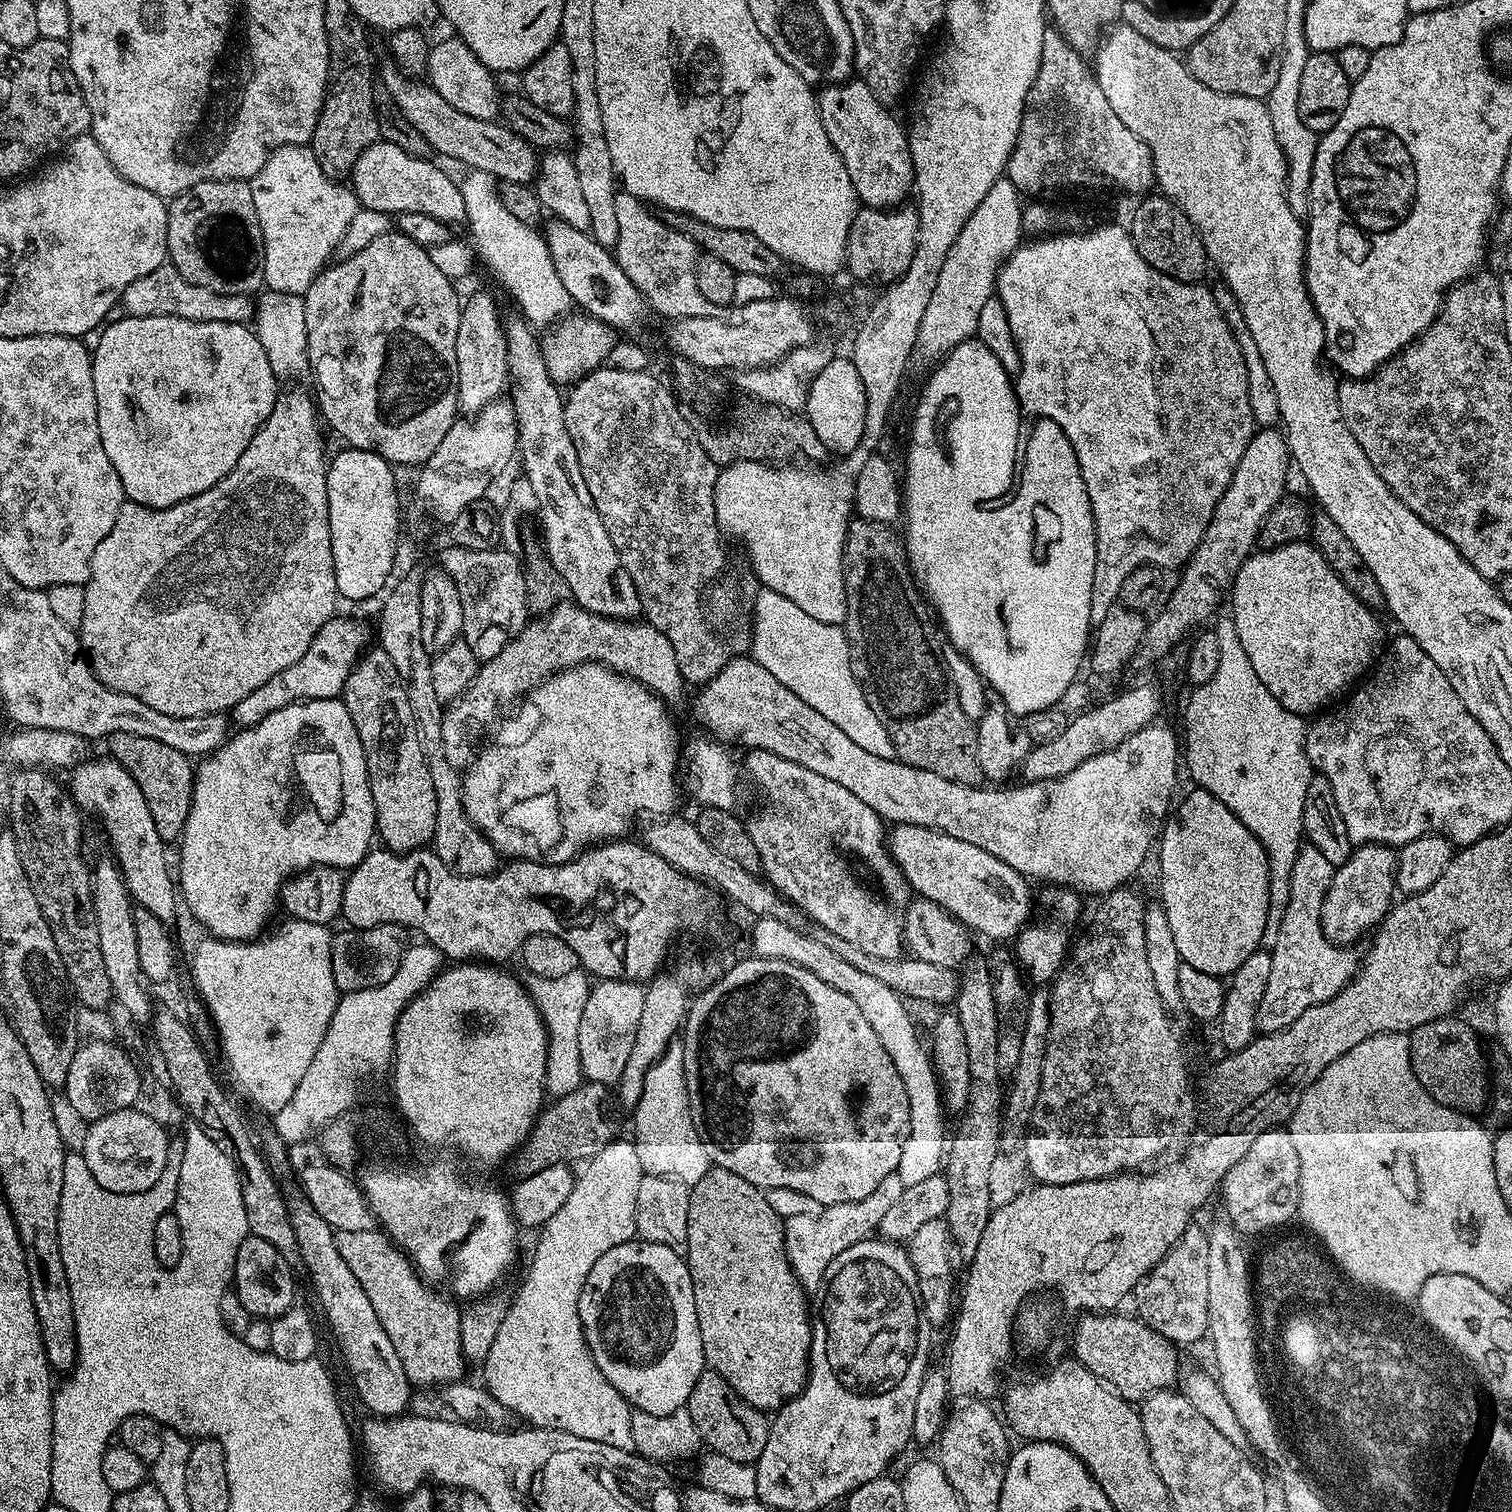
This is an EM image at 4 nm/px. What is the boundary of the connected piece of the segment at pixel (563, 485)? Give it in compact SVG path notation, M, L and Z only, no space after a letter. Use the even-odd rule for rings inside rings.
M523 319L507 321L508 375L510 390L512 388L510 403L516 411L518 460L524 463L523 479L526 481L527 491L540 507L540 524L544 527L542 547L550 558L554 570L562 574L571 599L581 608L613 618L639 617L642 612L640 595L636 592L630 574L626 574L626 570L620 565L618 550L614 550L614 542L610 542L610 534L606 534L606 526L602 526L602 518L594 506L594 498L590 498L590 490L586 490L586 478L582 478L582 470L578 466L578 454L566 430L565 397L556 381L548 377L541 345L537 337L536 340L532 337L531 331L533 332L533 329Z

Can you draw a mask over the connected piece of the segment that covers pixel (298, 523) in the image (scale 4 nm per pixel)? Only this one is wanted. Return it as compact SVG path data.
M281 391L277 395L276 404L272 408L270 418L266 418L266 422L254 434L254 438L250 438L250 446L246 446L246 450L242 450L242 458L238 458L238 466L234 466L234 470L230 470L230 474L226 474L226 478L222 478L214 486L210 486L210 490L206 490L194 498L186 498L169 508L147 508L141 504L131 502L125 502L122 505L118 510L118 518L114 518L114 526L110 530L110 534L106 534L106 538L102 538L102 542L98 542L98 550L94 550L94 558L90 562L90 578L88 583L84 585L86 610L82 613L82 622L78 629L81 649L88 663L91 664L92 671L107 688L113 688L115 692L121 692L122 694L130 694L134 698L146 702L146 706L150 706L154 710L162 710L162 714L170 714L171 716L201 716L207 712L225 713L238 702L242 702L242 698L246 698L246 694L258 690L258 686L262 686L262 682L266 682L277 676L282 670L294 666L294 662L298 662L298 658L302 658L302 654L306 654L314 634L318 634L318 630L322 630L322 626L327 620L331 620L338 612L338 608L336 608L338 593L336 591L336 575L334 574L334 554L330 546L330 510L328 509L328 495L326 494L328 464L326 463L326 456L324 460L324 436L320 433L320 428L322 429L321 423L318 421L318 410L309 393L307 396L304 392Z

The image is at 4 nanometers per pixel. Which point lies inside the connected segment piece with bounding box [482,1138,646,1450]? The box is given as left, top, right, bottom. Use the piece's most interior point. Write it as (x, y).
(539, 1366)

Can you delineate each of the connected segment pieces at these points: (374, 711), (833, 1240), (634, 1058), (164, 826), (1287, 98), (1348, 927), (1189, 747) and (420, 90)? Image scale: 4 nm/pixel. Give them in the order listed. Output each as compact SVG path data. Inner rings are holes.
M372 646L363 653L361 659L356 661L356 665L352 668L352 672L346 678L344 683L344 691L342 699L346 710L350 714L350 718L354 722L354 726L358 730L358 738L362 742L362 750L366 754L366 766L368 767L368 777L370 778L370 794L374 798L374 810L376 811L376 836L378 837L385 849L390 852L415 852L423 849L425 846L431 845L432 835L434 834L434 818L438 814L438 802L434 802L434 782L430 782L430 770L428 762L424 758L424 751L420 745L421 740L418 738L418 730L416 729L416 718L412 713L411 704L408 701L408 689L404 680L401 679L399 673L396 672L394 662L390 658L390 654L386 654L384 649L379 646Z
M889 1178L870 1194L870 1198L858 1202L842 1202L821 1207L816 1215L798 1214L798 1218L784 1220L784 1251L796 1271L800 1285L805 1293L812 1294L816 1287L824 1284L824 1271L842 1254L842 1250L850 1250L858 1242L869 1239L879 1229L882 1218L890 1206L900 1197L901 1185Z
M666 972L653 977L647 985L641 1013L641 1021L638 1022L637 1033L634 1036L634 1045L630 1050L629 1061L622 1072L622 1078L616 1085L616 1091L621 1102L628 1108L635 1107L642 1096L645 1086L645 1076L648 1069L659 1060L662 1053L668 1048L673 1036L679 1031L688 1009L688 994L684 991L682 982L675 975Z
M119 732L107 737L106 744L112 751L109 752L111 759L119 762L132 775L142 792L142 798L146 798L146 806L150 806L150 818L154 818L154 830L158 830L161 840L179 841L184 834L192 801L193 761L173 747L166 746L166 742L154 742L154 738L138 734Z
M1300 58L1281 60L1278 82L1274 82L1274 90L1270 90L1270 94L1266 97L1270 110L1270 122L1274 122L1274 134L1278 134L1278 146L1282 146L1288 167L1286 198L1290 202L1290 210L1294 210L1294 214L1301 218L1307 217L1308 211L1312 209L1312 197L1308 195L1308 191L1312 181L1314 154L1318 143L1318 133L1310 130L1298 114L1298 85L1302 82L1303 65L1303 59Z
M1362 844L1353 851L1345 864L1333 871L1332 885L1322 902L1322 930L1328 939L1341 945L1355 945L1355 940L1367 937L1388 915L1397 895L1395 847L1386 844Z
M1224 618L1214 625L1214 631L1218 638L1218 670L1214 674L1214 678L1210 678L1210 682L1205 684L1197 684L1191 689L1192 697L1188 700L1188 705L1184 708L1184 736L1182 732L1182 760L1188 764L1188 772L1192 775L1192 780L1197 789L1214 794L1214 798L1218 798L1235 816L1246 826L1246 830L1250 830L1250 834L1254 834L1254 838L1258 838L1258 842L1266 850L1268 855L1268 877L1270 878L1270 902L1268 903L1268 913L1266 914L1266 933L1269 937L1274 938L1278 934L1278 926L1282 926L1282 914L1286 914L1286 902L1290 902L1290 870L1294 864L1294 858L1298 854L1298 850L1302 847L1302 841L1305 839L1304 823L1302 822L1302 806L1306 806L1306 786L1310 786L1310 778L1314 775L1312 763L1308 761L1306 754L1306 746L1304 745L1304 734L1306 731L1306 720L1303 716L1286 710L1286 706L1282 706L1282 702L1278 702L1278 698L1274 698L1274 694L1270 694L1270 690L1266 690L1266 686L1262 686L1262 678L1258 678L1258 674L1254 674L1254 666L1250 666L1250 658L1246 658L1246 650L1242 650L1242 642L1238 642L1238 630L1234 626L1231 618Z
M385 63L384 69L379 69L378 80L382 83L383 91L398 106L400 116L426 138L429 149L440 156L449 156L460 164L465 164L465 169L485 172L497 181L506 184L527 184L535 181L538 171L538 152L527 140L496 120L483 120L470 118L470 114L462 114L462 110L454 110L438 90L432 88L431 83L420 78L413 78L402 74L396 69L395 64Z

